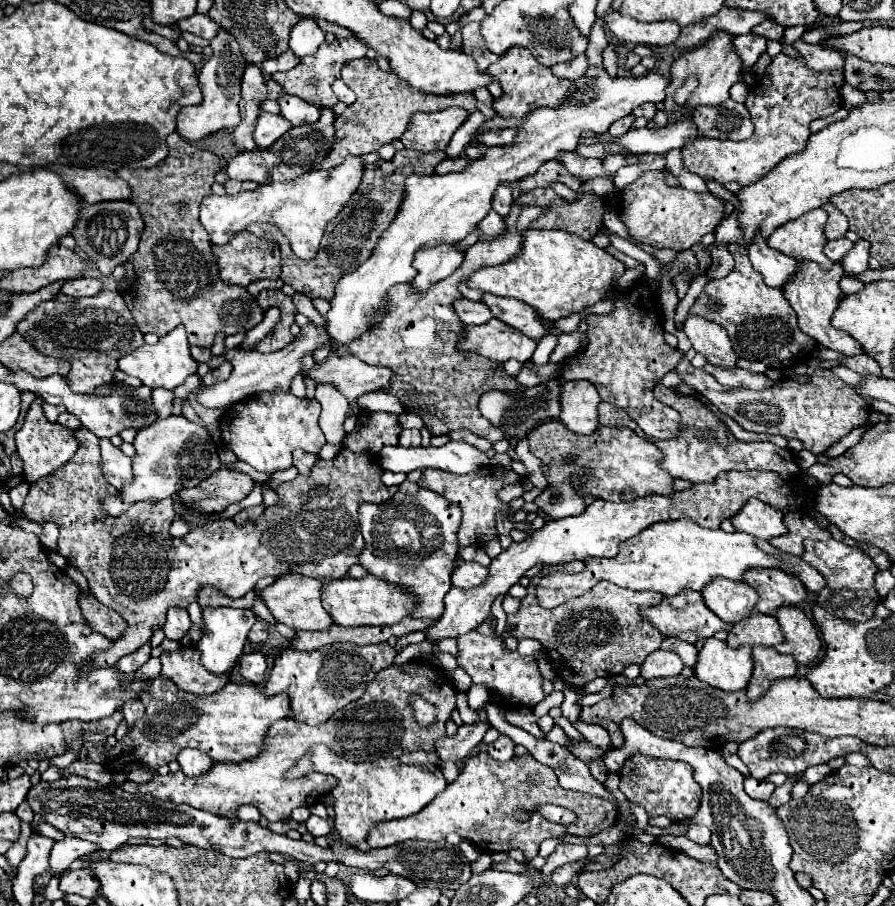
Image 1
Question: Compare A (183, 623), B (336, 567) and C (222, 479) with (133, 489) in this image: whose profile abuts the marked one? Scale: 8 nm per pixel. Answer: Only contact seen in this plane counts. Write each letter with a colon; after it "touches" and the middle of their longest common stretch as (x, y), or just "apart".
A: apart
B: touches (127, 508)
C: touches (199, 482)

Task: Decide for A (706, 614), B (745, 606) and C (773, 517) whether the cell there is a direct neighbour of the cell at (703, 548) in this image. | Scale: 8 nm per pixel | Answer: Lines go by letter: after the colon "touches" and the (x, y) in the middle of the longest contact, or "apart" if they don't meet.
A: touches (680, 591)
B: touches (724, 578)
C: touches (747, 533)

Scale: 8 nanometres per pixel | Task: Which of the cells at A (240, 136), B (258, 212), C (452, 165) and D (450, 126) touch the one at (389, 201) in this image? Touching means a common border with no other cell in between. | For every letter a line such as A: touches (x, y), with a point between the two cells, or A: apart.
A: apart
B: touches (324, 229)
C: touches (438, 164)
D: touches (422, 151)

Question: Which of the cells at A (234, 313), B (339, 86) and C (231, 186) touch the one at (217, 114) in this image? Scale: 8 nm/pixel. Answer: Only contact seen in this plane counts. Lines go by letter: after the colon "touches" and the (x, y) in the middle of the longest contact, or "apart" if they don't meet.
A: touches (182, 136)
B: apart
C: apart

